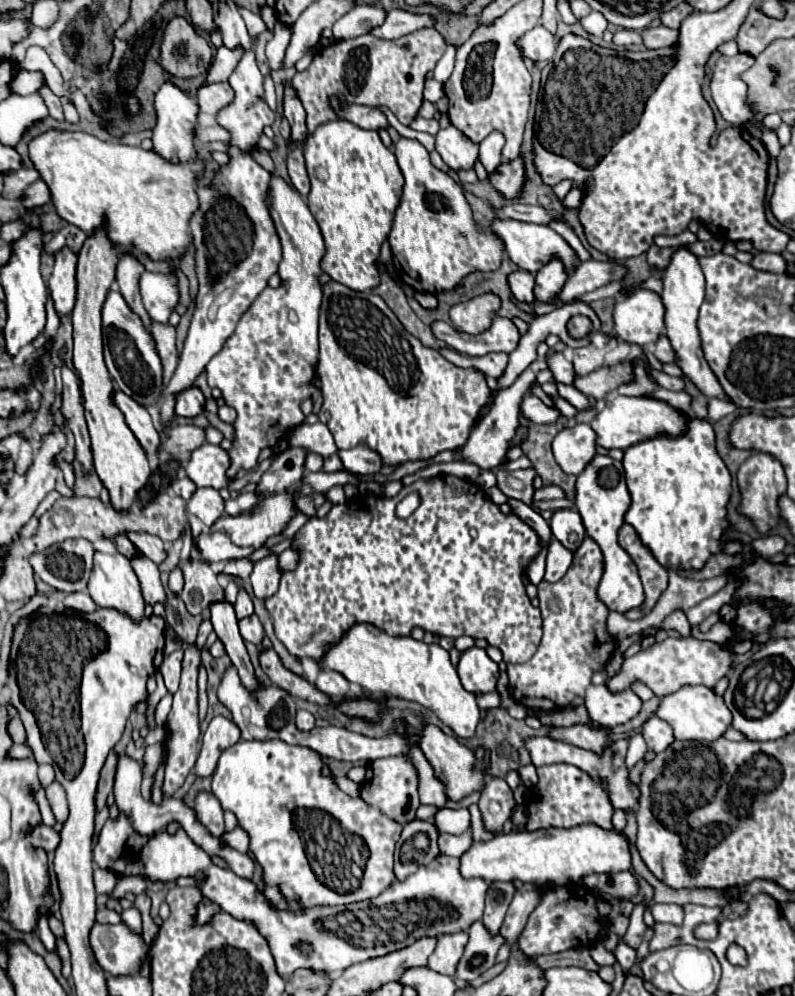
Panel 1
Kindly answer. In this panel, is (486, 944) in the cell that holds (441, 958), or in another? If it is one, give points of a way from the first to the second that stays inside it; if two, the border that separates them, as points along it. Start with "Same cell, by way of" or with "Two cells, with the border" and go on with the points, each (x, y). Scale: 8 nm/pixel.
Two cells, with the border (454, 977), (458, 961), (462, 958), (464, 947), (468, 943), (469, 935), (467, 930)

